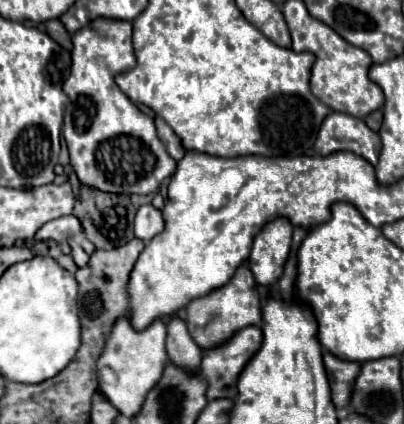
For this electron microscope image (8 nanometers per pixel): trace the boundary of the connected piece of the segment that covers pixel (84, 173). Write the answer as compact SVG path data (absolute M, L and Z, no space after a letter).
M96 18L88 28L80 28L72 34L72 70L64 82L64 92L70 104L64 114L64 138L70 150L70 164L78 180L86 186L114 192L114 194L150 194L156 192L160 182L176 172L176 162L168 156L164 144L156 136L154 120L144 114L114 82L118 72L130 70L136 64L132 48L132 24L114 18Z

